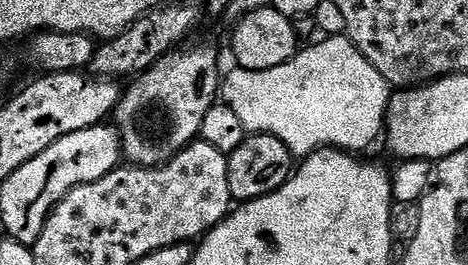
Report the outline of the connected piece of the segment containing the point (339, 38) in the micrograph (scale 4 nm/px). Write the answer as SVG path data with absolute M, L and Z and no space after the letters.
M344 34L334 35L332 37L322 38L322 43L317 43L314 47L298 50L292 59L288 59L283 65L275 65L275 69L267 69L266 71L248 71L242 67L234 66L233 72L224 76L219 92L223 103L235 111L239 120L245 126L246 132L260 133L263 135L274 135L279 137L279 141L283 141L288 145L289 150L294 156L304 157L312 155L314 151L319 151L323 147L336 147L342 151L350 153L365 153L369 146L378 138L382 138L385 129L385 116L389 113L389 100L391 98L391 85L379 73L379 69L375 69L375 65L371 65L371 61L367 61L367 57L363 57L363 53L355 44L349 40Z

